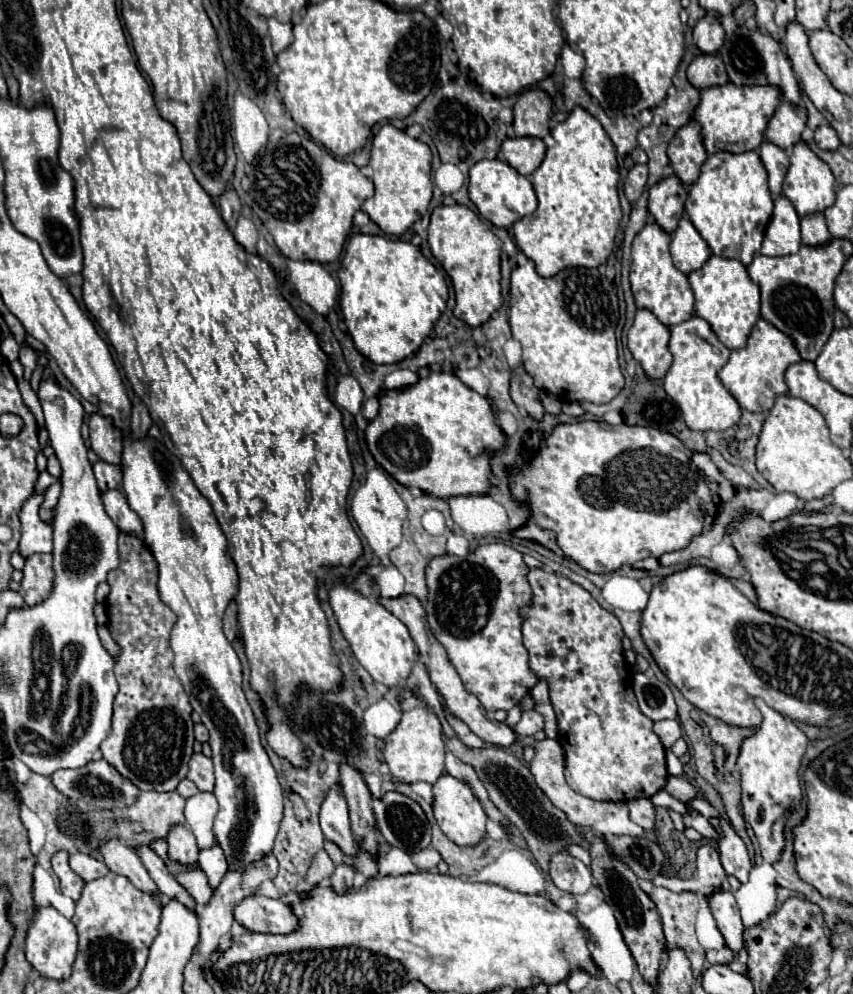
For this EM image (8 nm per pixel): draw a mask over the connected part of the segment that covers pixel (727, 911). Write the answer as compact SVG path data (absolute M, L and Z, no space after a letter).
M720 890L720 892L712 894L712 898L708 898L708 906L710 906L710 912L712 912L724 940L726 940L726 946L732 952L742 952L746 948L744 924L740 920L740 910L736 906L732 892Z

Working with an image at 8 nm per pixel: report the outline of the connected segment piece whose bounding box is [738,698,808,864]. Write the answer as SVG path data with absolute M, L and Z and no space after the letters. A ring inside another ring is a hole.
M760 698L756 700L756 706L760 708L764 722L756 728L756 734L744 740L742 752L738 756L738 770L742 774L742 810L746 822L752 826L758 838L762 858L770 864L776 864L780 860L784 846L774 844L772 826L790 808L802 802L798 772L800 772L804 752L808 748L808 738L790 718L784 718L780 712L768 708Z

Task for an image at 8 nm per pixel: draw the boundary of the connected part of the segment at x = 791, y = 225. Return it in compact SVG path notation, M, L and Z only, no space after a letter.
M786 196L774 200L774 214L766 228L762 254L764 256L788 256L800 248L800 218Z

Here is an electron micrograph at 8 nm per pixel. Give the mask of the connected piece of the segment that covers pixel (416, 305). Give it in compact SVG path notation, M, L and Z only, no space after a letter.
M356 234L346 244L346 256L342 260L342 268L338 270L338 278L340 310L344 314L344 322L354 340L354 346L360 354L364 354L364 358L376 364L396 364L414 354L446 310L448 286L444 271L438 270L430 260L426 260L424 254L410 242Z

